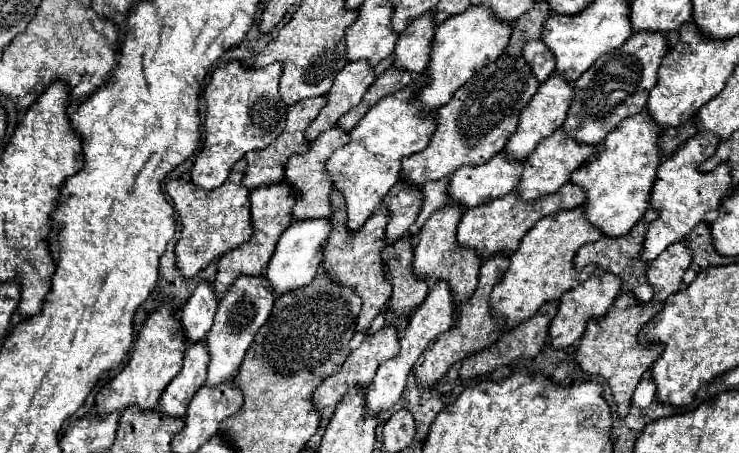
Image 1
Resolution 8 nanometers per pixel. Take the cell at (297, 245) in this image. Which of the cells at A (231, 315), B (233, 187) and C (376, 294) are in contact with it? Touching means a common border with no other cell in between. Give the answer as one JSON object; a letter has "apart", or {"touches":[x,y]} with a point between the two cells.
{"A":{"touches":[270,284]},"B":"apart","C":{"touches":[325,242]}}

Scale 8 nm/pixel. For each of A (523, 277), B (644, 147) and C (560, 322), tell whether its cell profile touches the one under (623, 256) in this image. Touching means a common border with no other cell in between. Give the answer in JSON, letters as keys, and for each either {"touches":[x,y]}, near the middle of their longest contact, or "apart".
{"A":{"touches":[586,264]},"B":{"touches":[629,229]},"C":{"touches":[611,272]}}

